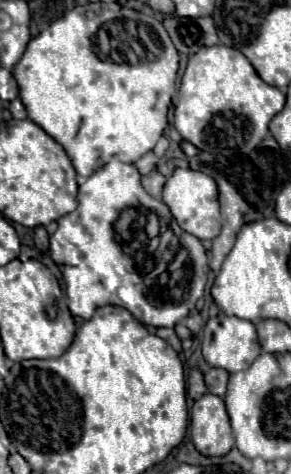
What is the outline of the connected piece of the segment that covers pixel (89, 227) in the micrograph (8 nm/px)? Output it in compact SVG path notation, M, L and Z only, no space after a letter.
M117 156L79 186L77 200L79 206L75 212L57 220L57 230L51 236L49 246L49 254L65 280L71 314L89 320L97 308L115 304L127 308L147 327L174 328L195 308L205 292L209 264L201 240L185 232L173 218L169 206L163 200L149 196L143 188L139 170L133 164L121 162Z

